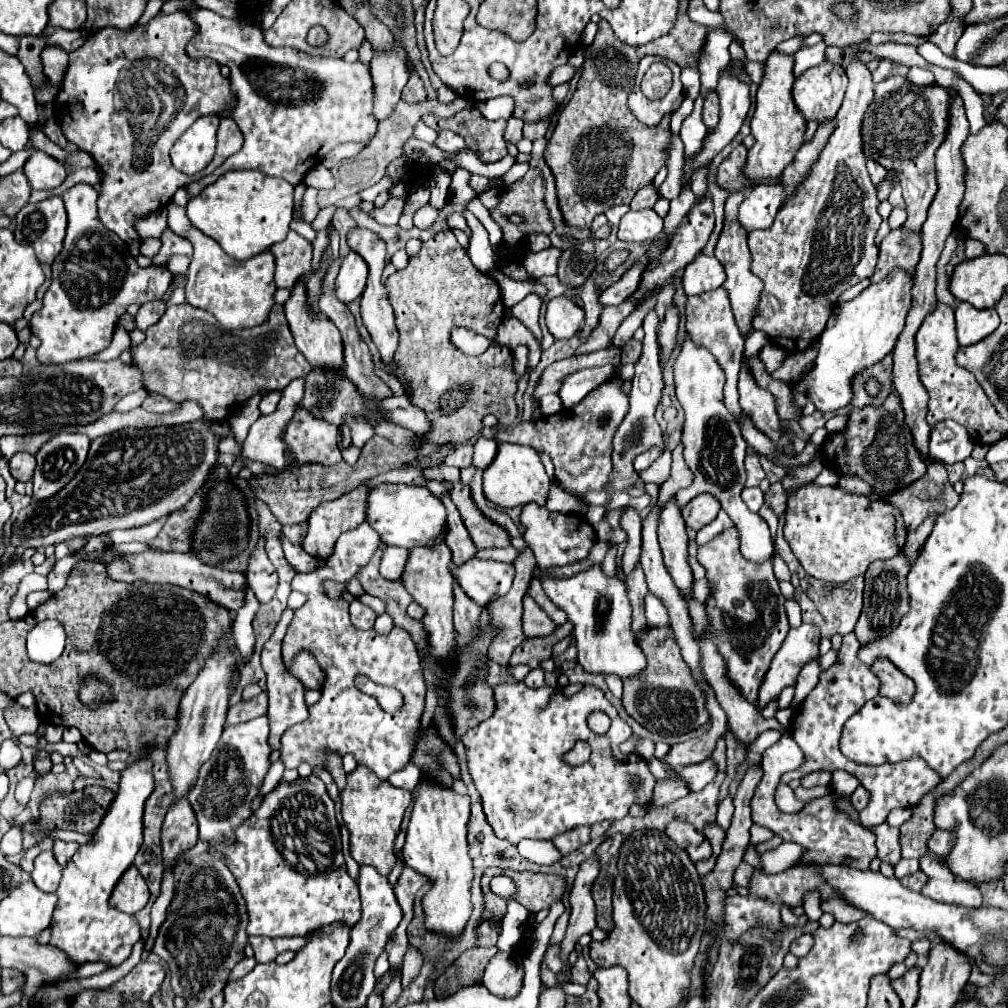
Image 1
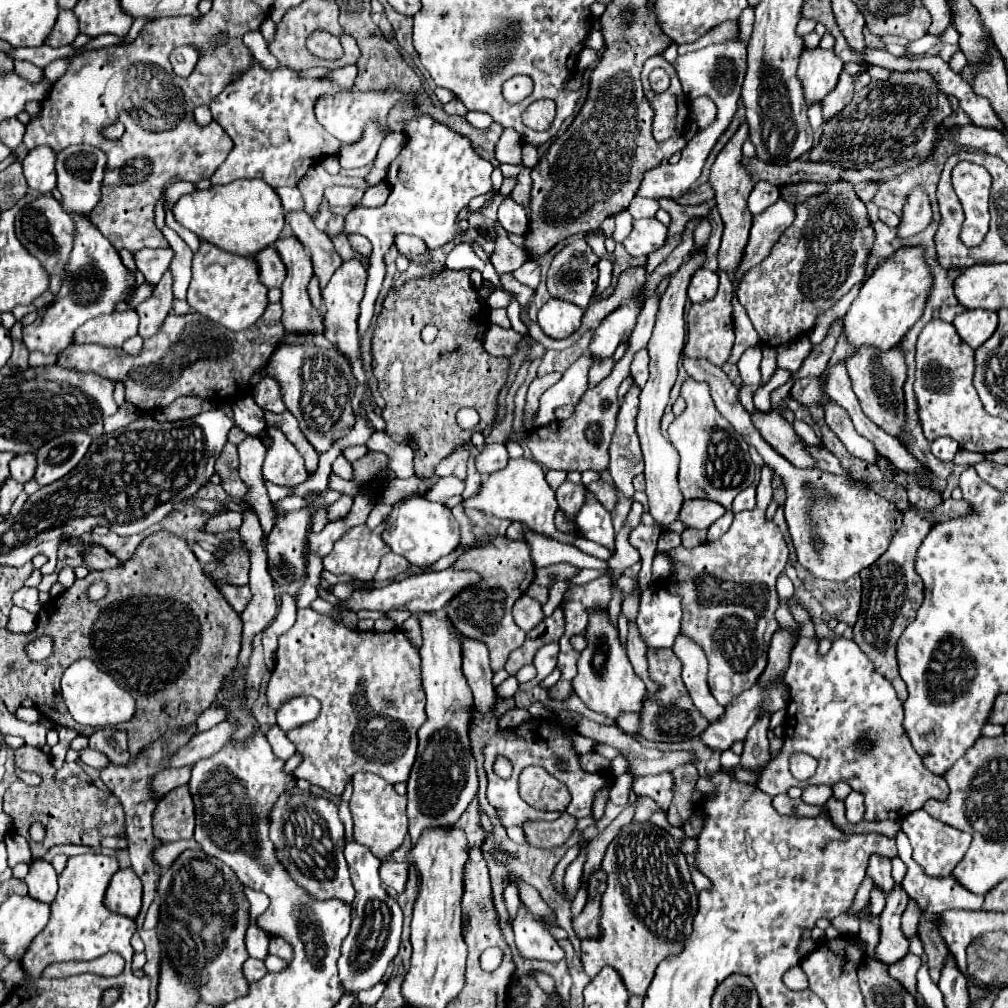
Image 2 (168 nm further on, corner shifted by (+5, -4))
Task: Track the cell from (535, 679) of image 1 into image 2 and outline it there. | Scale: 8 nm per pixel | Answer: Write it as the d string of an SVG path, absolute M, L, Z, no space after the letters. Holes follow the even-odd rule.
M515 677L505 679L499 687L495 687L495 691L497 691L497 695L499 695L501 699L509 699L509 697L513 697L513 695L517 693L517 679L515 679Z

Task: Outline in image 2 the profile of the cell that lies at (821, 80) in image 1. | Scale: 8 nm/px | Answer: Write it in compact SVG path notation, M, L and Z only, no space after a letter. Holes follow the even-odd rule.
M821 47L805 49L797 77L803 83L807 103L821 101L827 93L831 93L837 85L841 69L843 61L833 51L825 51Z

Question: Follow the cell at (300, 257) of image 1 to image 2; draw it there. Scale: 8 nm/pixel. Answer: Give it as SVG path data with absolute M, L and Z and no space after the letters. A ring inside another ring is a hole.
M267 247L259 251L253 259L259 265L259 281L263 281L265 287L281 287L285 279L285 265L279 259L277 251L273 247Z

